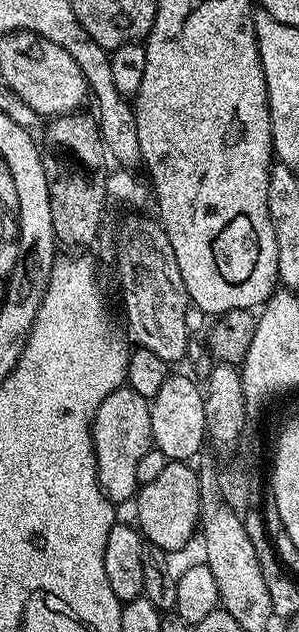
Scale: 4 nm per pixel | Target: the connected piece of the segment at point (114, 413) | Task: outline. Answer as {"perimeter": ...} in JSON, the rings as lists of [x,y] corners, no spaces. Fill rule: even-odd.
{"perimeter":[[[128,387],[112,391],[94,416],[94,454],[98,468],[98,483],[102,486],[103,493],[111,502],[126,501],[135,496],[136,466],[140,458],[148,455],[154,444],[152,435],[152,415],[150,414],[150,401],[145,397],[136,395]]]}

